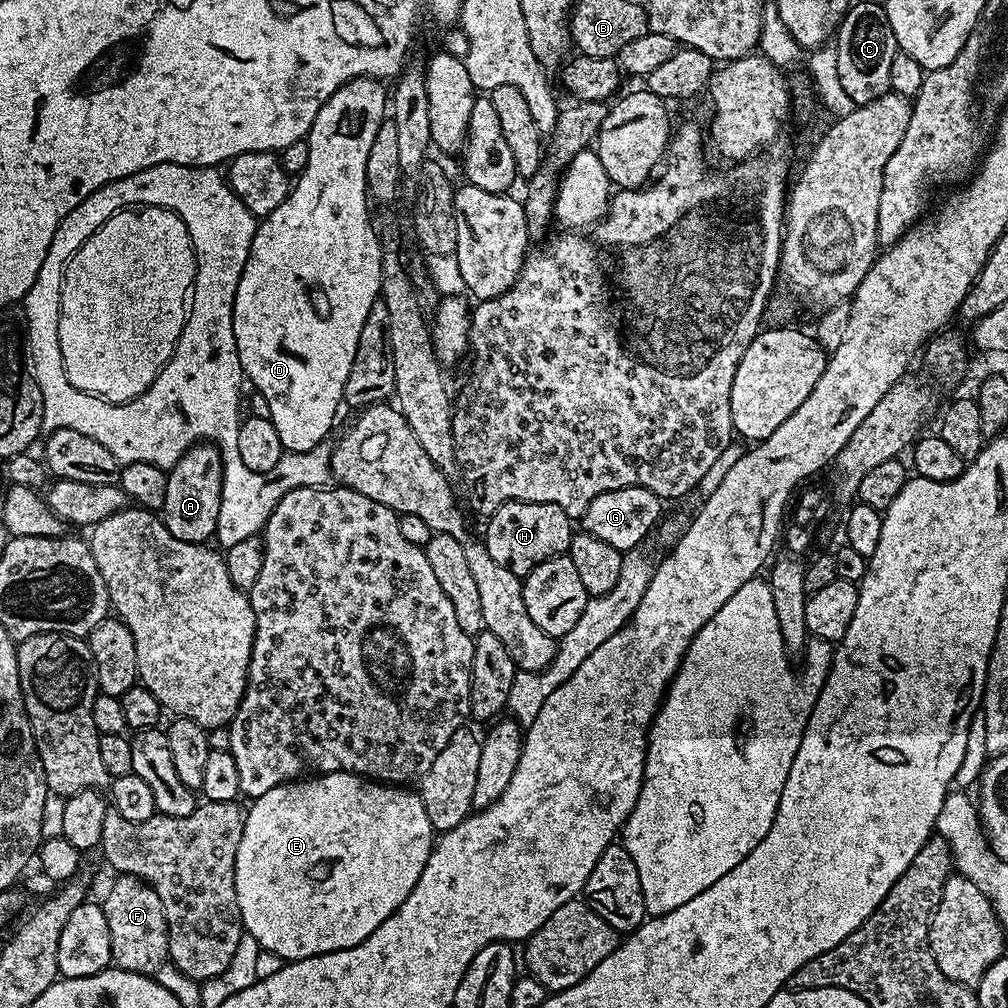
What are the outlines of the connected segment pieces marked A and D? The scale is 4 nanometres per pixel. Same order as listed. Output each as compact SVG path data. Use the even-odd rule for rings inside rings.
M201 442L193 444L168 472L166 502L162 509L162 519L166 530L182 542L204 544L216 535L220 495L224 489L224 463L220 449L215 444Z
M355 76L347 80L318 110L318 114L312 123L312 131L306 139L310 150L310 162L295 177L287 198L274 209L269 216L263 217L256 225L256 233L252 239L252 252L248 255L246 266L240 275L238 290L234 298L234 310L232 321L234 322L234 338L238 346L238 358L244 371L247 383L257 392L261 392L270 402L270 420L274 422L274 430L278 430L278 438L282 438L282 446L285 453L299 454L314 450L314 446L325 443L329 439L328 431L336 420L336 411L342 408L344 399L344 387L346 378L350 374L350 366L354 362L354 350L358 350L358 334L362 334L362 325L366 322L366 314L374 306L374 302L381 299L380 282L382 274L382 254L380 238L377 225L372 225L372 216L368 213L370 197L368 194L368 183L366 182L366 154L370 154L370 146L378 135L378 130L384 125L386 113L390 108L390 96L379 79L370 76ZM308 284L312 284L312 292L316 292L316 300L324 296L324 304L308 304L312 300L312 292L308 292Z

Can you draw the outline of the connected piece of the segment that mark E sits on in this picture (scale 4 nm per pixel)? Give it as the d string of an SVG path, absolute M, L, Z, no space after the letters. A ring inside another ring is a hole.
M326 772L313 775L311 778L300 778L295 782L279 784L274 790L266 790L266 794L255 797L251 801L252 809L247 809L242 830L242 842L238 842L238 858L234 870L234 886L238 898L238 910L240 920L244 923L245 933L253 935L261 946L261 949L272 951L281 957L284 962L321 956L327 952L346 950L350 946L358 946L414 890L418 882L418 874L422 874L422 866L426 866L426 858L430 858L434 847L434 829L430 818L426 818L426 806L422 806L419 795L404 786L389 786L387 783L379 783L362 776L355 776L353 772Z

